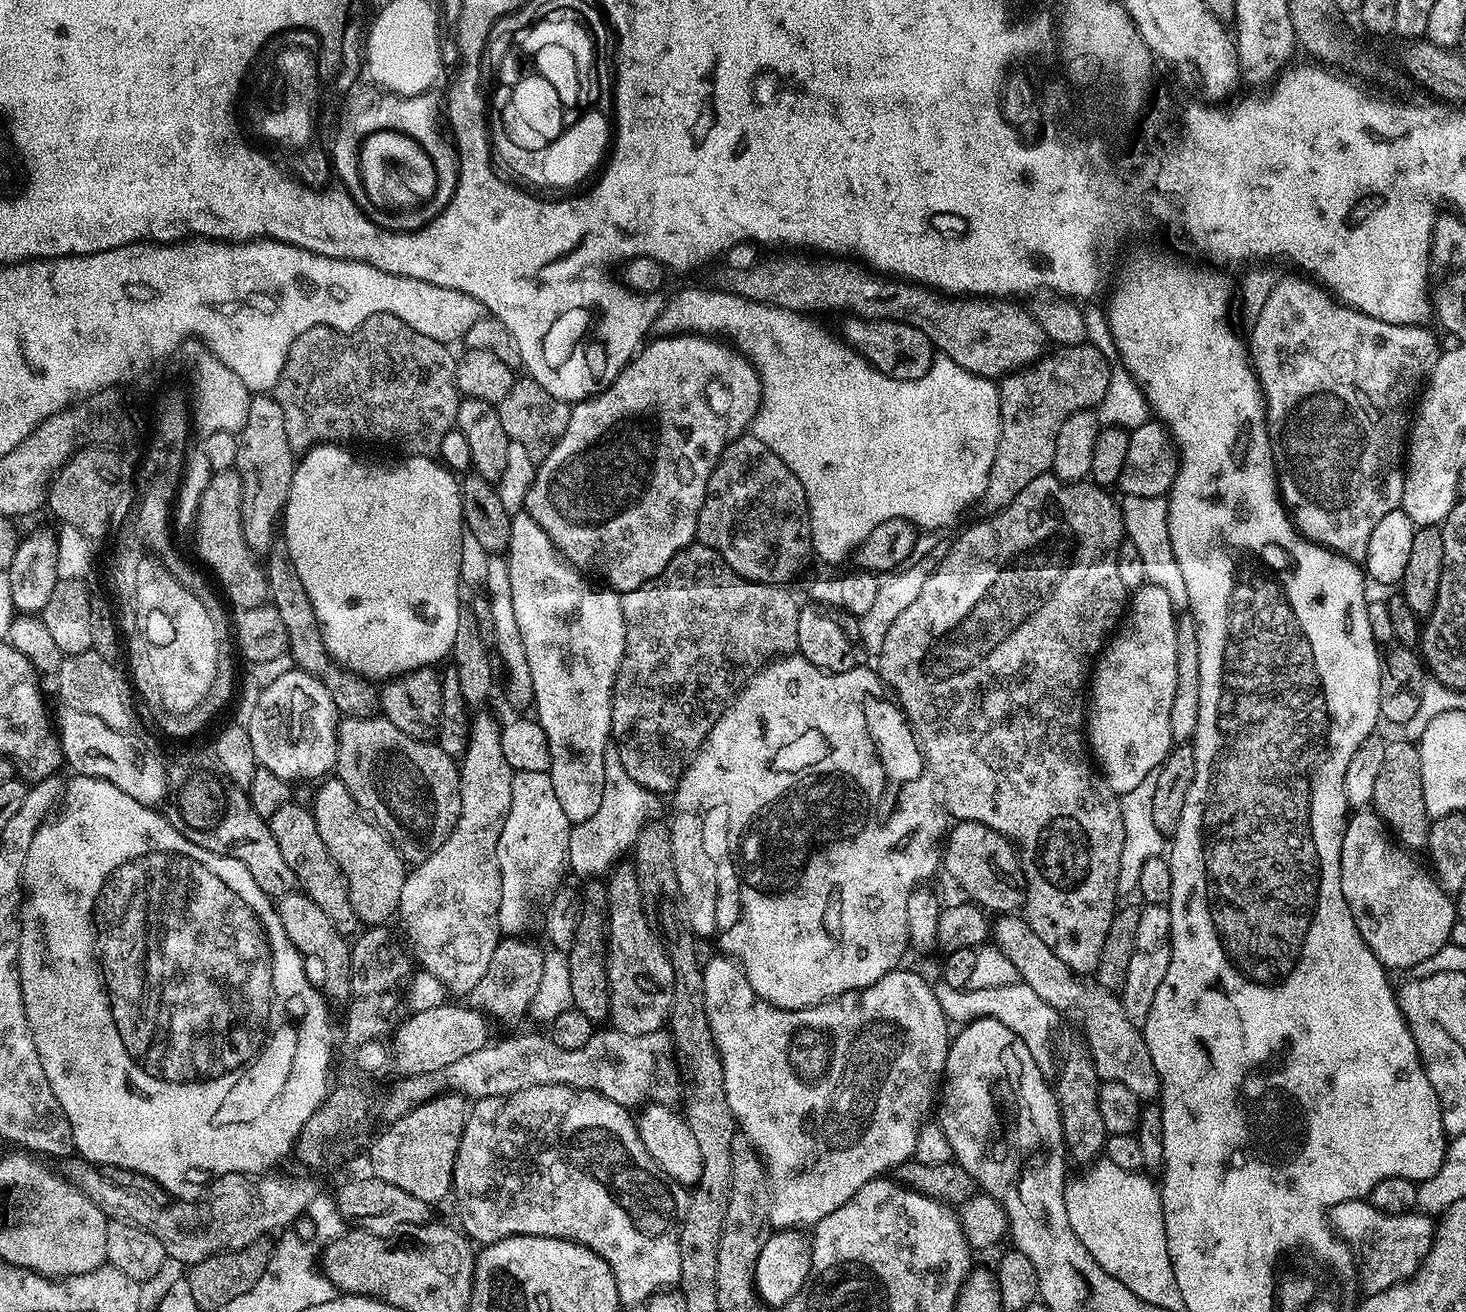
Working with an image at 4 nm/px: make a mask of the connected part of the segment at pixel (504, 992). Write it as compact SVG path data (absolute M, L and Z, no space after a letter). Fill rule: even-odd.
M501 939L486 974L482 976L482 982L478 982L470 994L471 1003L483 1009L492 1020L501 1020L504 1024L518 1023L523 1016L529 1015L534 994L538 994L545 959L545 953L540 953L532 944L522 940Z

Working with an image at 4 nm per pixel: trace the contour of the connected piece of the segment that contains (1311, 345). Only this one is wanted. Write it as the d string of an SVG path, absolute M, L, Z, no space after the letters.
M1283 276L1277 279L1275 286L1262 306L1262 314L1251 321L1252 344L1250 340L1250 363L1260 379L1260 388L1264 393L1266 419L1268 421L1268 440L1272 443L1272 461L1276 464L1276 478L1280 485L1280 498L1288 509L1293 524L1301 535L1316 544L1323 544L1347 560L1362 562L1366 558L1366 546L1370 546L1370 533L1390 510L1400 507L1404 489L1404 470L1406 467L1406 441L1410 431L1410 413L1418 396L1418 389L1427 381L1436 365L1436 359L1442 351L1436 345L1436 336L1427 332L1424 326L1401 326L1387 324L1378 318L1370 318L1356 308L1336 299L1327 288L1315 279L1304 276Z

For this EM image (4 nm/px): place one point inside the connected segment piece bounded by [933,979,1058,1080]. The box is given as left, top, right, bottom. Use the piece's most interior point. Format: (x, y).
(1017, 1006)

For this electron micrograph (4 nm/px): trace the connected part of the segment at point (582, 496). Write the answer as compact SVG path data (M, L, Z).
M677 334L675 336L661 335L660 340L645 343L639 353L632 357L632 361L620 372L620 376L613 384L589 400L582 400L571 405L572 417L566 426L566 434L552 447L550 454L539 461L536 477L530 486L530 494L526 496L524 507L530 518L546 530L556 551L574 568L585 573L597 572L611 591L623 594L630 590L638 590L646 582L650 582L678 554L683 548L696 540L696 523L698 514L702 510L702 502L706 498L706 486L710 474L716 468L720 457L724 455L724 448L737 436L745 435L750 425L756 419L756 412L760 408L760 379L756 368L741 352L727 343L716 338L697 336L695 334Z

